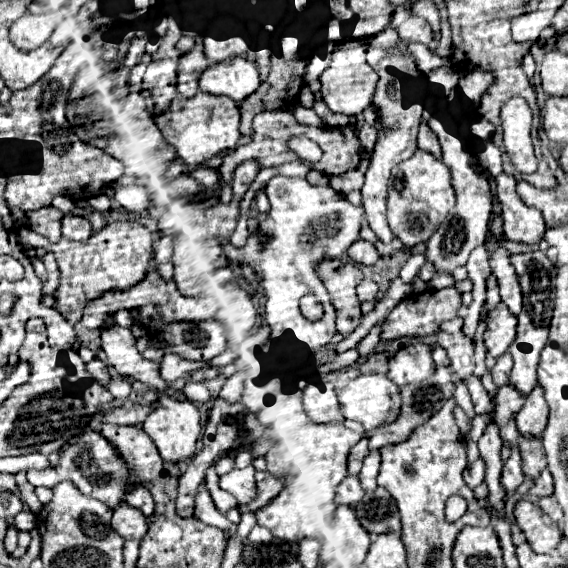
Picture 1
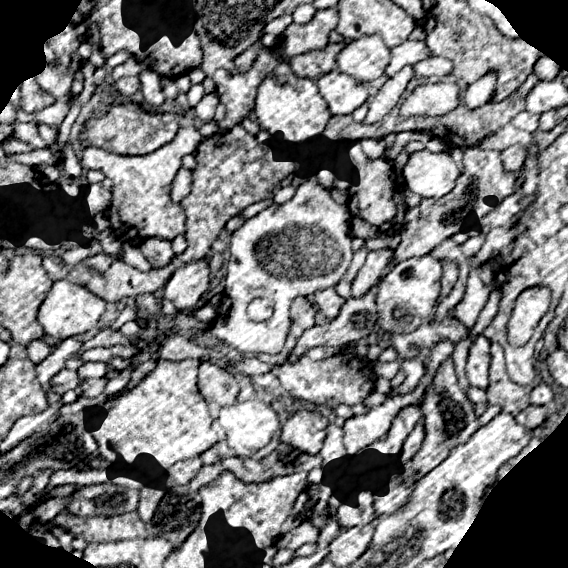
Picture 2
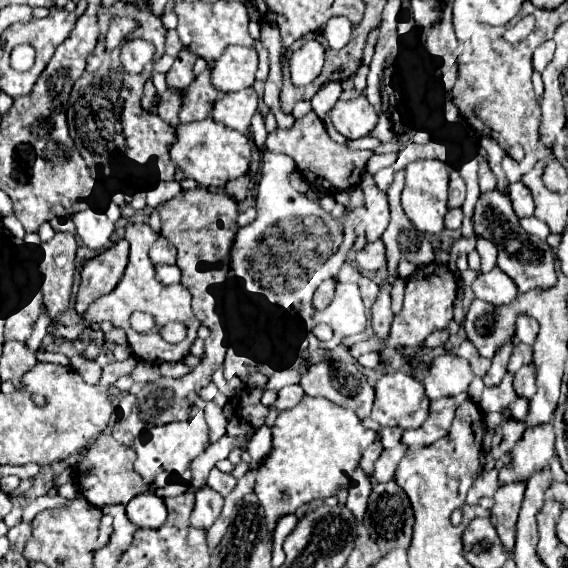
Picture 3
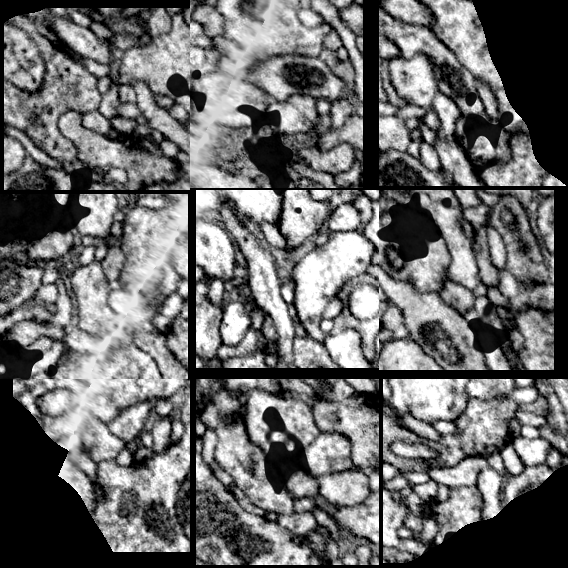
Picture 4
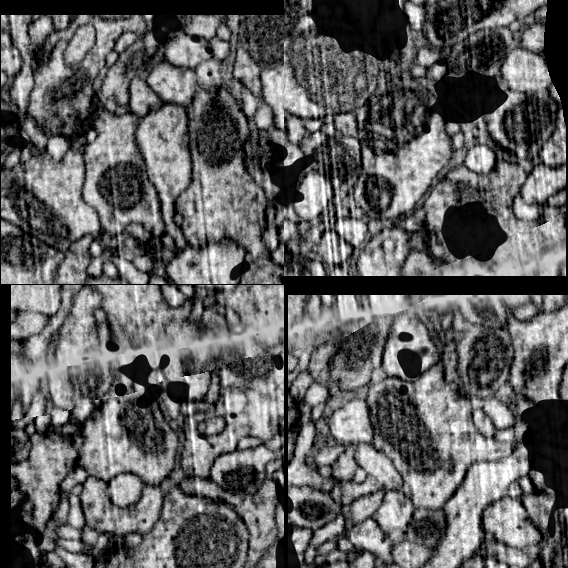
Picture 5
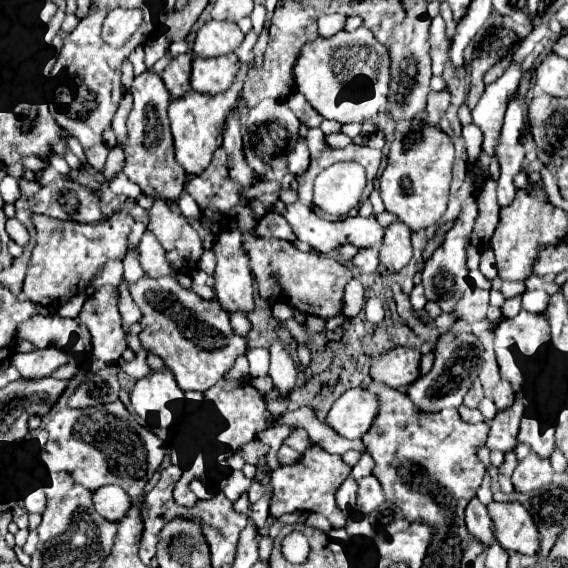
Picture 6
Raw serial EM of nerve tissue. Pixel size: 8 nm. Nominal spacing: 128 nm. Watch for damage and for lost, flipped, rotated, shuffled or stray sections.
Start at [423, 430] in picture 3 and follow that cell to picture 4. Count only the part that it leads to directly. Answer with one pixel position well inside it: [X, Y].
[284, 75]

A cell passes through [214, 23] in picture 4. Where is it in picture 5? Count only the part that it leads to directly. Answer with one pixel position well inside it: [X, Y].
[396, 510]

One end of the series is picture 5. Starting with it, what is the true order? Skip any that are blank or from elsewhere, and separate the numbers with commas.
5, 6, 4, 1, 2, 3

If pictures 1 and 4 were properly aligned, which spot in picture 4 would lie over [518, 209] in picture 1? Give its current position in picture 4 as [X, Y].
[490, 175]

